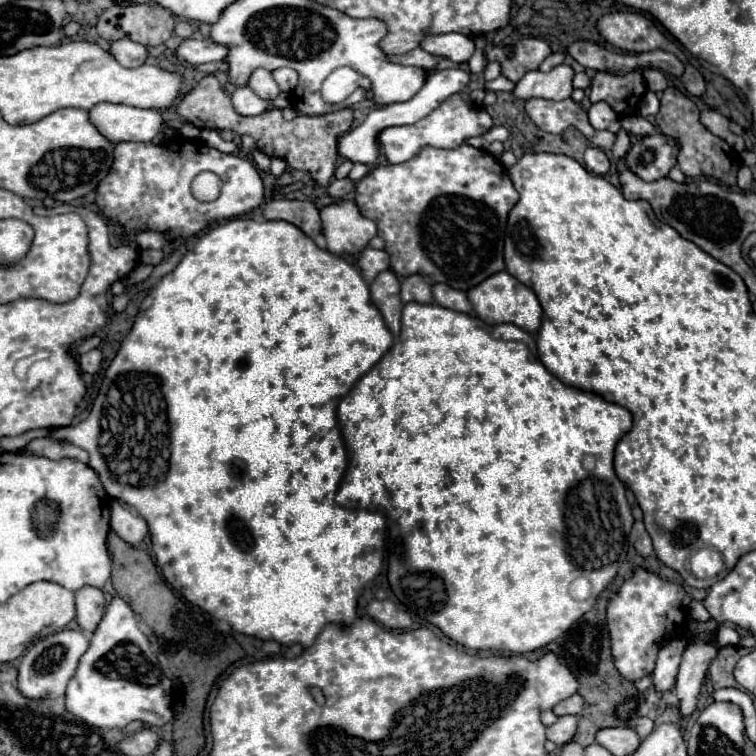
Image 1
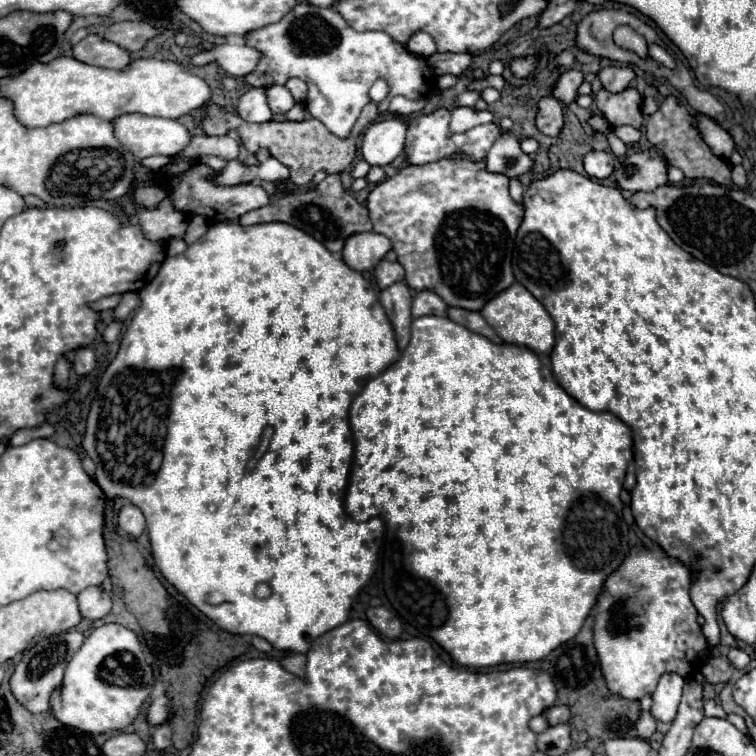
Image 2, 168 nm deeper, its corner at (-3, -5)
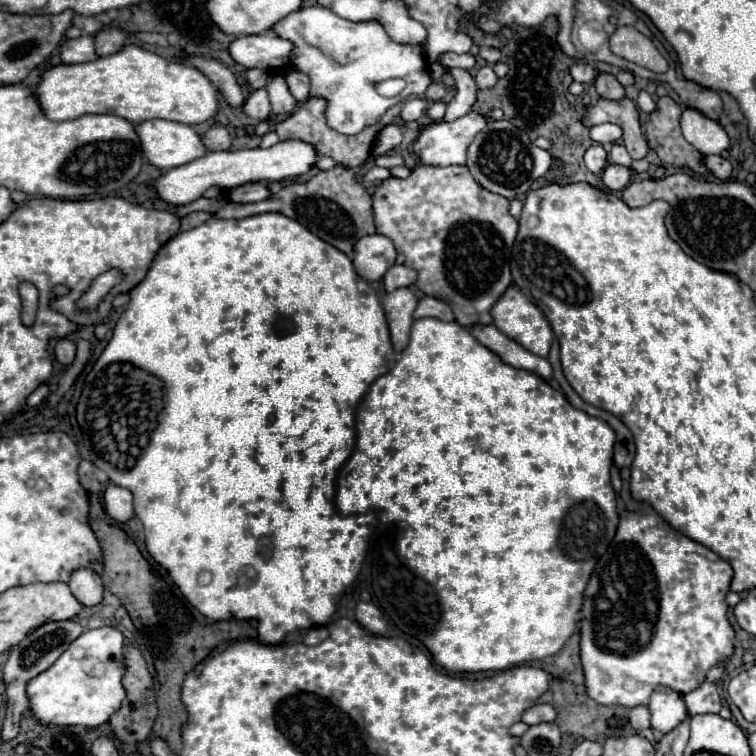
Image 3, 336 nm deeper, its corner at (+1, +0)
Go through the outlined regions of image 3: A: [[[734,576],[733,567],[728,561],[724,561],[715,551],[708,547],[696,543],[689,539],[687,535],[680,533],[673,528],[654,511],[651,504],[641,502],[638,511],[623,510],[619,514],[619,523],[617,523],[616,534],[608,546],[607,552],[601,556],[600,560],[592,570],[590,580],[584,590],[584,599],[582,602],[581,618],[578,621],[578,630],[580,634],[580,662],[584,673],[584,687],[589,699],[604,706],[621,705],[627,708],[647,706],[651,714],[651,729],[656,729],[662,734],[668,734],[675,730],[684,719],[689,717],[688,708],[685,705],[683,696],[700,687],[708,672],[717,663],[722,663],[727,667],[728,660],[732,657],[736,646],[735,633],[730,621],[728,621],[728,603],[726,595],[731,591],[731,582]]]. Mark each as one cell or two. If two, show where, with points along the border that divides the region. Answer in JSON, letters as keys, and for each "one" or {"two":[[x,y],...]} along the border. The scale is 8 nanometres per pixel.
{"A":{"two":[[682,696],[679,692],[660,685],[650,694],[647,705]]}}

